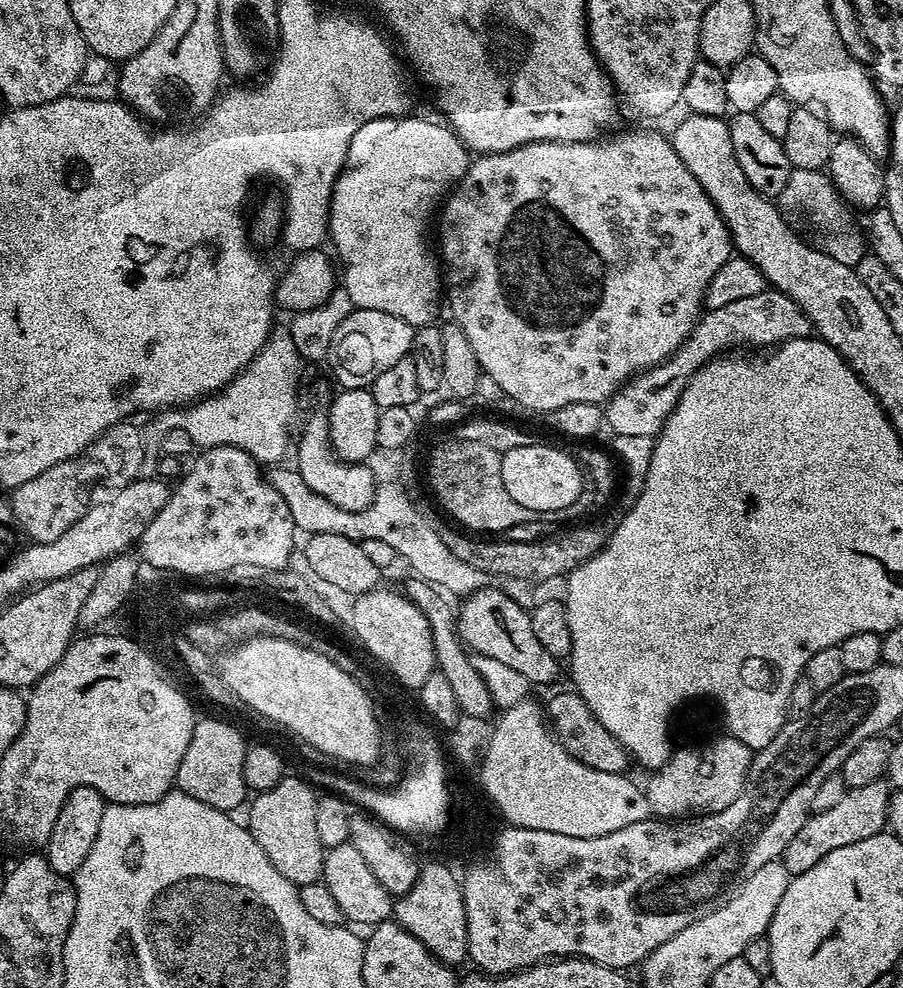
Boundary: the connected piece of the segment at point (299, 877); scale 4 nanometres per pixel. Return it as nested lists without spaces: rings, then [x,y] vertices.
[[[288,774],[278,782],[278,786],[274,786],[265,792],[255,793],[251,797],[252,805],[250,805],[251,800],[247,805],[249,808],[246,828],[252,833],[252,840],[258,842],[261,856],[270,858],[270,862],[274,862],[274,870],[278,870],[278,874],[282,874],[291,884],[297,886],[320,880],[323,874],[326,849],[322,846],[322,842],[318,842],[318,829],[316,819],[314,819],[316,797],[317,793],[313,786],[304,778],[299,775],[296,777]]]

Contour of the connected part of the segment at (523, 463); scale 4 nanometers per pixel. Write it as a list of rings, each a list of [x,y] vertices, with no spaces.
[[[533,442],[503,453],[500,461],[502,482],[506,485],[510,498],[514,498],[514,502],[519,502],[521,506],[526,506],[526,510],[554,513],[575,502],[583,489],[583,478],[577,457],[572,454],[567,456],[560,448]]]

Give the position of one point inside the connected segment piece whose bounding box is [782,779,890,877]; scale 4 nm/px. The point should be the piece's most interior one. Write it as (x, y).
(863, 811)

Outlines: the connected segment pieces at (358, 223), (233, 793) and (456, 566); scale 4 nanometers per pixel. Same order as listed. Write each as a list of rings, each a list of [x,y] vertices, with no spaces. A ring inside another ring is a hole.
[[[409,114],[401,118],[389,118],[386,120],[372,120],[367,127],[368,153],[364,156],[361,164],[353,163],[345,167],[340,173],[335,184],[332,186],[332,201],[330,202],[330,214],[328,215],[328,232],[330,233],[330,244],[336,247],[340,260],[344,263],[342,268],[342,286],[349,292],[353,305],[356,308],[366,310],[382,310],[382,314],[394,314],[394,318],[402,318],[402,322],[413,326],[423,326],[433,323],[442,312],[442,268],[438,263],[437,253],[428,245],[428,223],[433,223],[442,201],[451,193],[452,189],[460,183],[460,179],[466,174],[470,163],[468,147],[456,137],[456,133],[448,127],[447,123],[435,124],[432,120],[419,120],[416,114]]]
[[[197,719],[190,746],[186,746],[186,754],[182,754],[182,762],[178,766],[175,787],[190,794],[190,798],[198,798],[205,808],[216,808],[222,814],[231,813],[231,808],[238,807],[240,803],[243,805],[249,795],[242,778],[245,747],[244,736],[234,725],[224,720]]]
[[[272,466],[267,469],[268,480],[278,490],[290,506],[290,518],[294,518],[297,529],[304,534],[338,534],[348,539],[361,542],[364,539],[381,539],[392,546],[397,557],[408,559],[412,572],[421,580],[426,580],[444,594],[453,592],[457,598],[468,596],[485,587],[484,573],[474,570],[474,566],[466,566],[466,562],[458,562],[450,550],[439,540],[438,534],[430,530],[428,523],[418,514],[416,500],[408,497],[404,484],[377,483],[373,500],[365,509],[351,512],[336,506],[322,494],[315,493],[303,481],[295,467]]]

